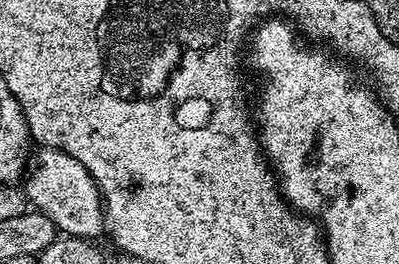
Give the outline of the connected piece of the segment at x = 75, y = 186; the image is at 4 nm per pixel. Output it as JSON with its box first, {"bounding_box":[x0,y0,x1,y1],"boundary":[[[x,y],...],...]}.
{"bounding_box":[24,148,105,240],"boundary":[[[44,148],[38,158],[36,168],[31,172],[26,184],[24,183],[24,195],[27,201],[37,210],[49,218],[55,229],[67,237],[94,240],[96,236],[105,231],[104,201],[98,184],[88,174],[88,170],[82,163],[77,162],[71,155],[58,149]]]}

